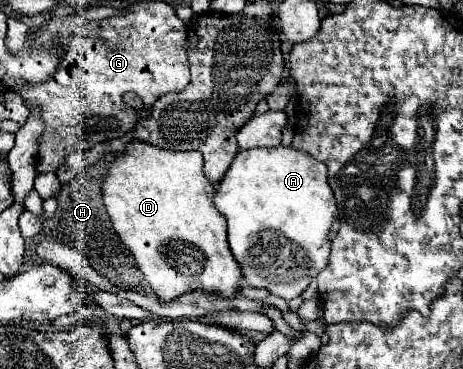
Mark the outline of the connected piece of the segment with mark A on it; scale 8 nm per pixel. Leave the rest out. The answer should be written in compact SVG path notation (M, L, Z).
M292 146L240 150L228 168L228 174L216 186L214 204L228 220L228 244L242 266L246 286L266 288L274 296L292 300L326 268L330 258L328 234L338 216L338 206L328 184L328 168L324 162Z

